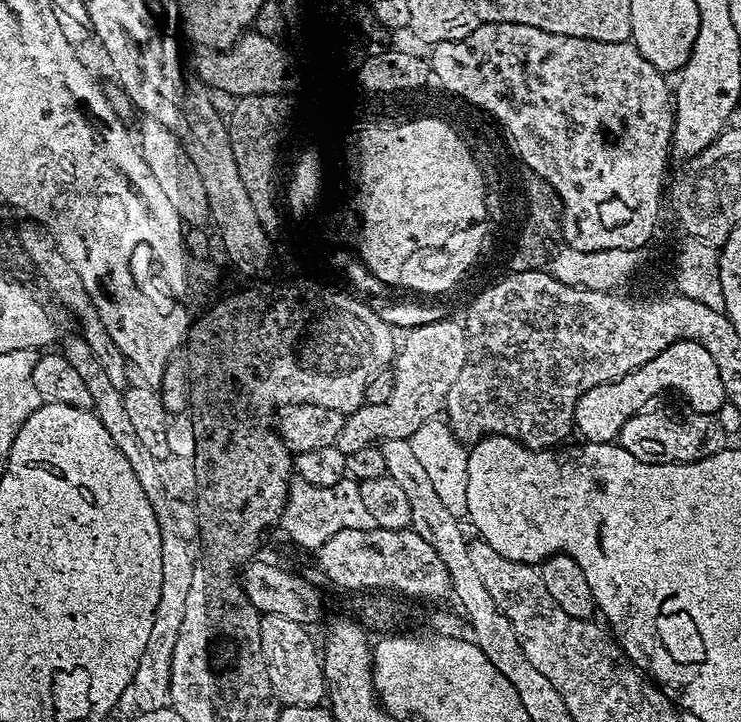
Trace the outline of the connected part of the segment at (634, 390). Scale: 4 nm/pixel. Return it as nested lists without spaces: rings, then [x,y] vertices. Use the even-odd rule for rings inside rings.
[[[679,343],[671,344],[666,350],[662,350],[662,354],[655,356],[647,368],[639,368],[634,370],[632,375],[625,376],[622,386],[619,383],[603,384],[584,394],[576,407],[575,431],[581,432],[584,435],[583,439],[590,444],[615,441],[628,417],[643,413],[649,407],[647,404],[663,392],[677,392],[693,408],[693,413],[719,413],[724,400],[720,395],[720,371],[718,366],[714,366],[711,351],[700,352],[680,348],[683,347]],[[628,400],[632,401],[628,404]]]

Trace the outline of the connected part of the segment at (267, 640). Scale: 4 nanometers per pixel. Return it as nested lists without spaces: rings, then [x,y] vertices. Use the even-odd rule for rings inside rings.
[[[265,612],[261,615],[262,650],[266,654],[266,666],[270,670],[272,688],[281,705],[319,705],[325,699],[326,681],[322,652],[318,644],[316,648],[308,632],[311,631],[305,625],[290,622],[290,618],[282,618],[282,614]]]

